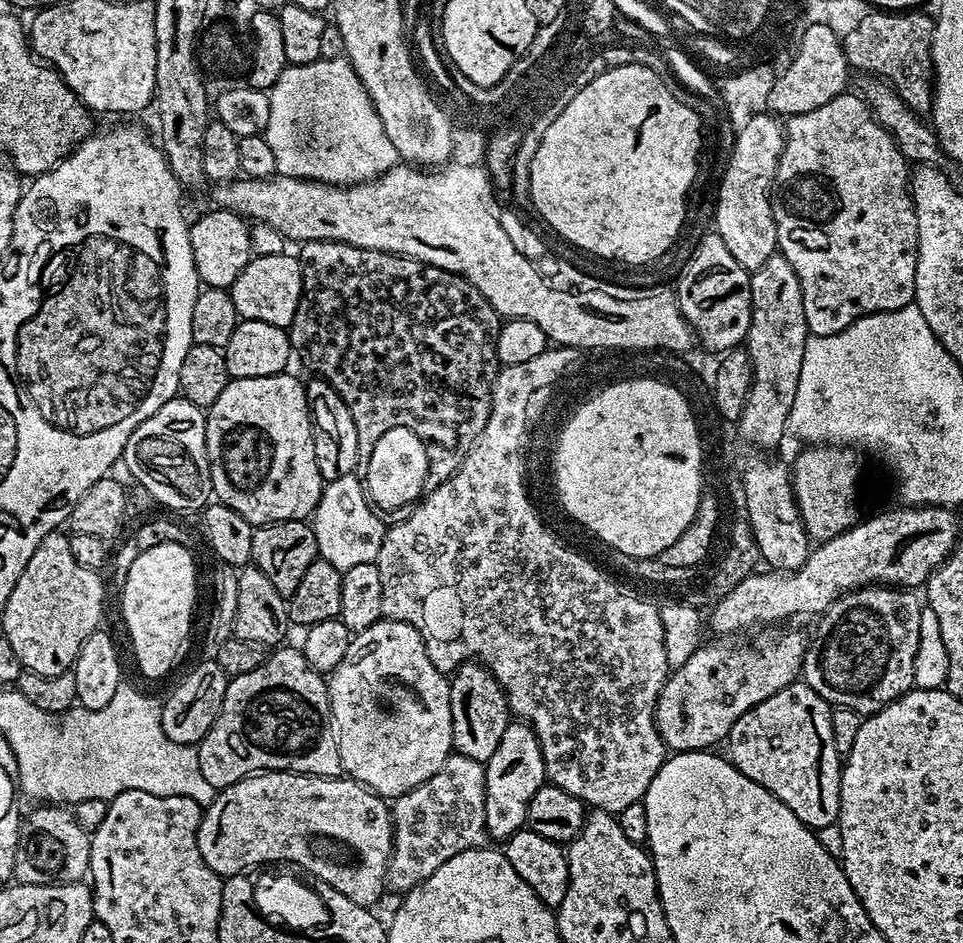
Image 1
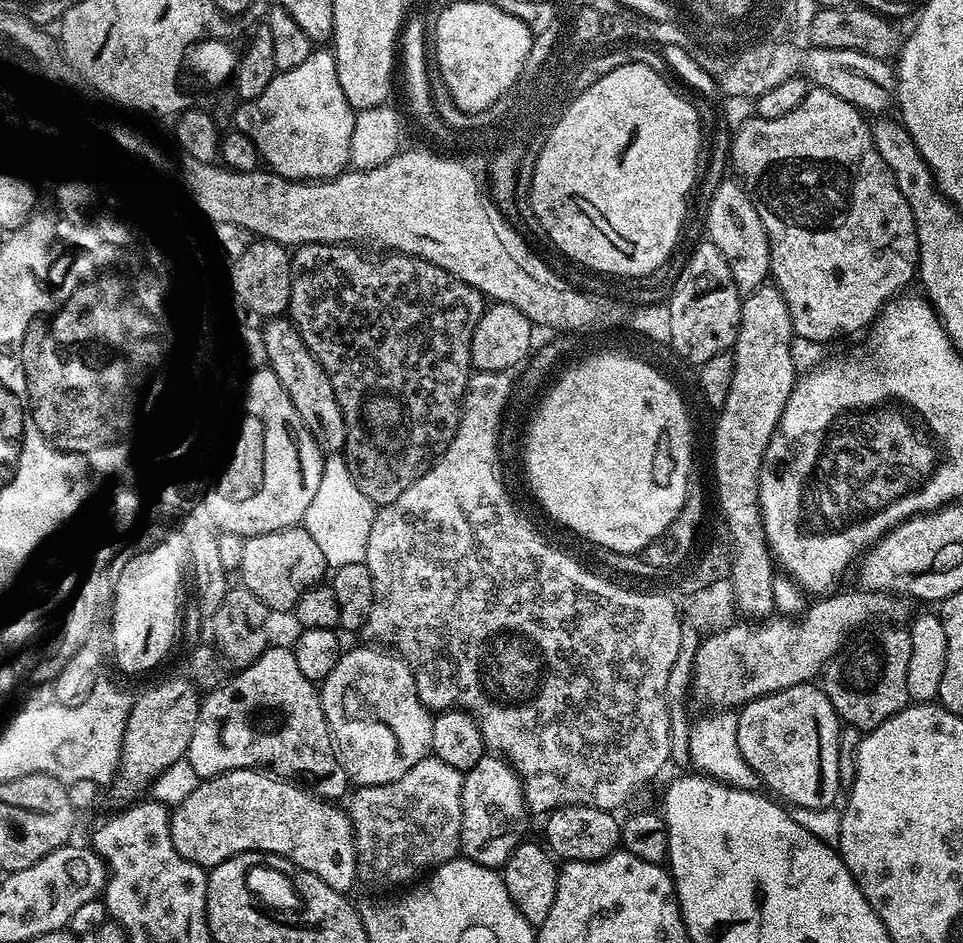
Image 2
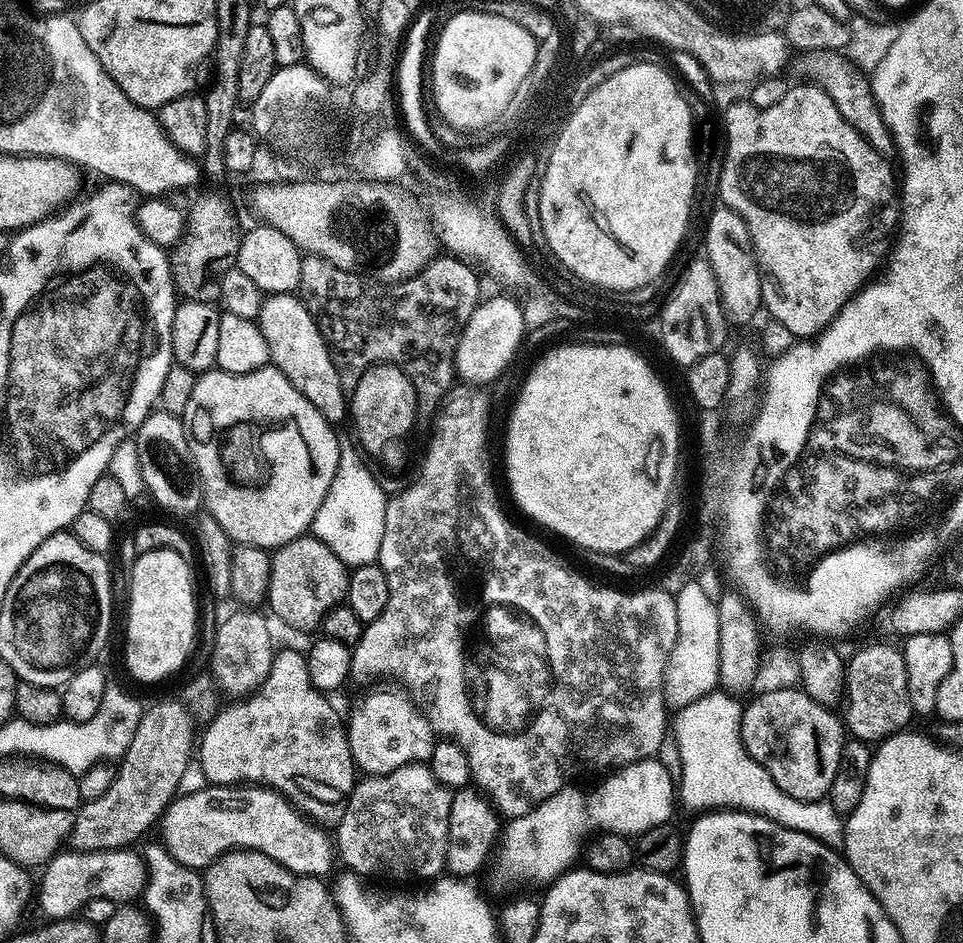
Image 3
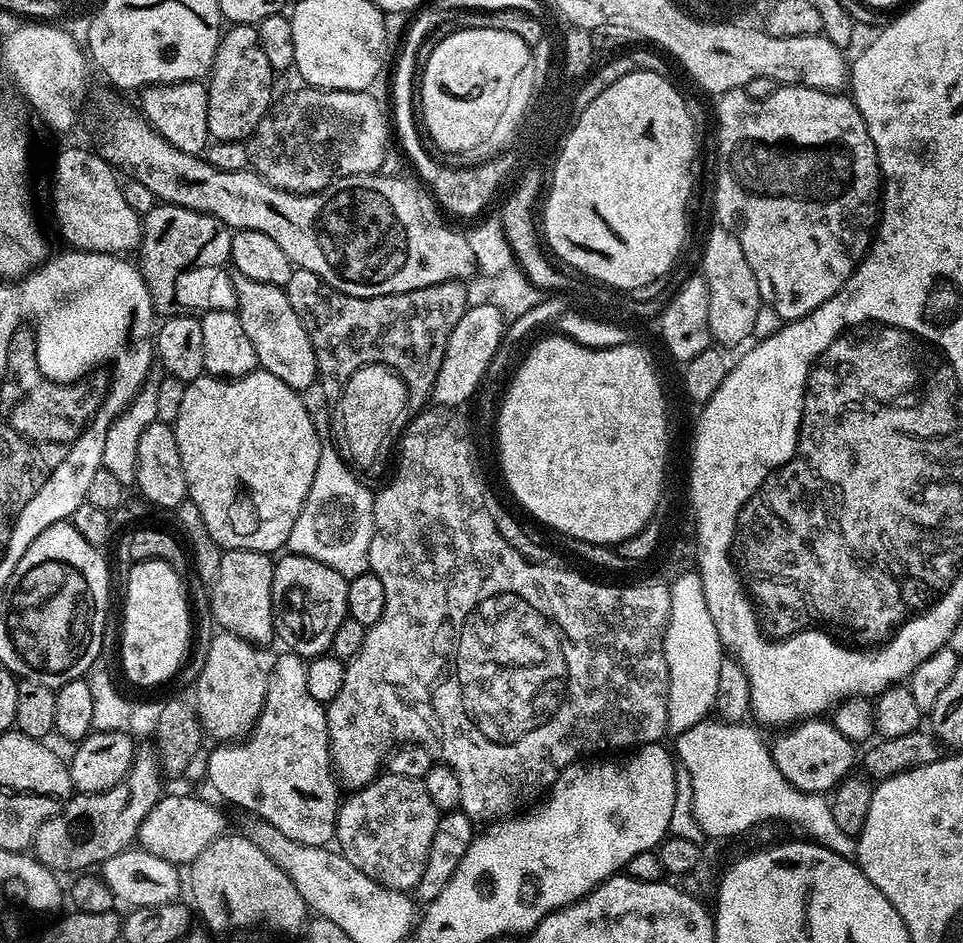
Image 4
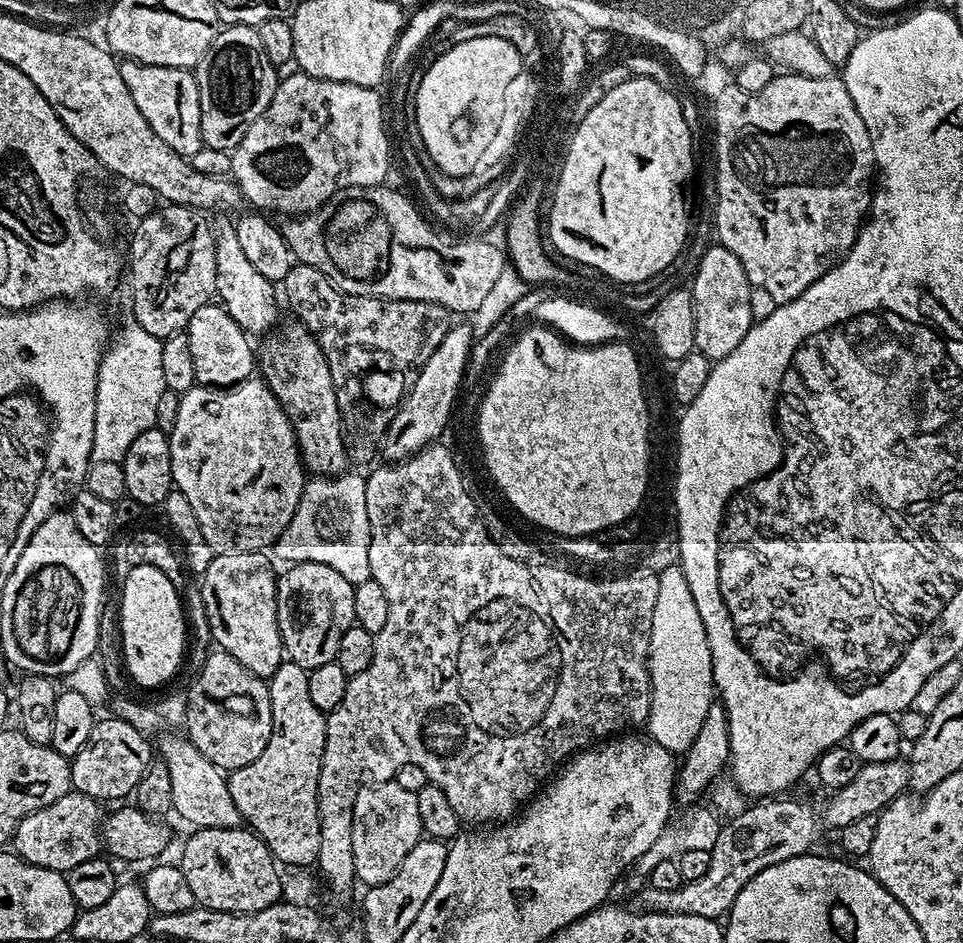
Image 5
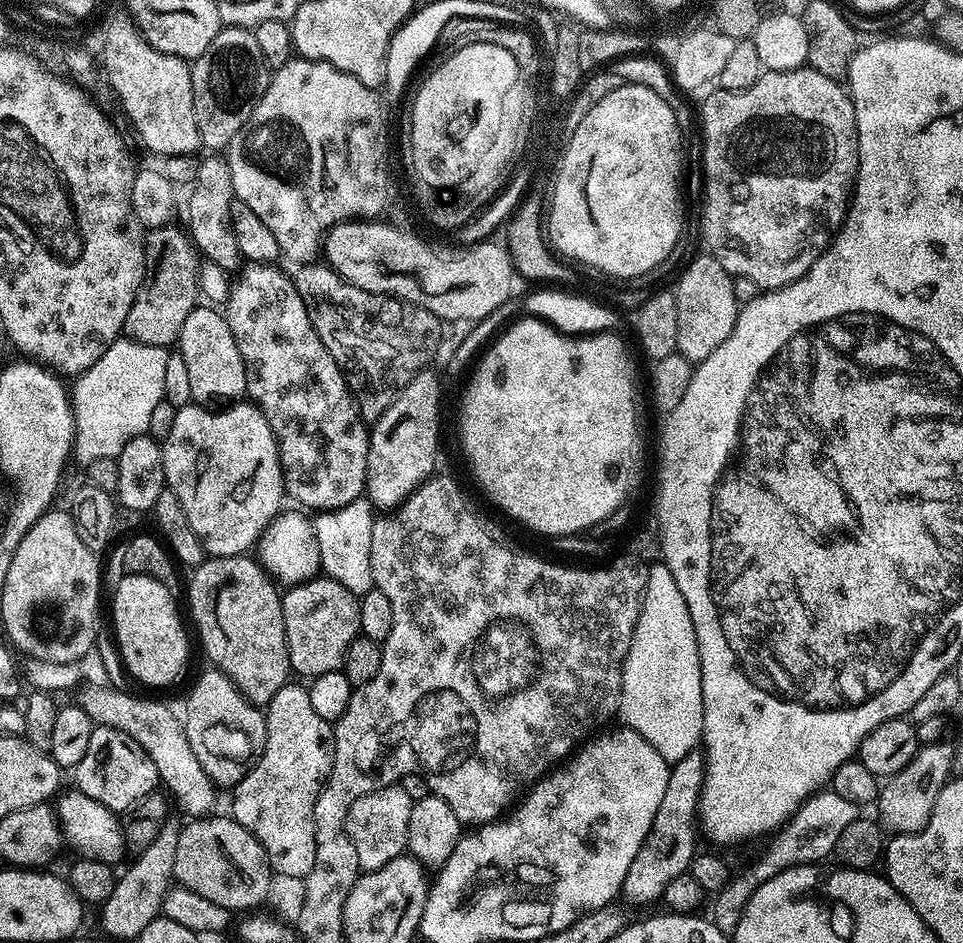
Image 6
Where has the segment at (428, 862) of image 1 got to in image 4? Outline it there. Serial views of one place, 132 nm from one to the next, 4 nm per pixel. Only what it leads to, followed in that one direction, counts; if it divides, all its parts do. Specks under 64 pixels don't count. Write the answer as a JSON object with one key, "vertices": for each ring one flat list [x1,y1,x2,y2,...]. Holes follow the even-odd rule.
{"vertices":[[381,774,371,784,355,789,349,796,352,797,349,800,347,797,341,803,340,810,336,814,334,840,338,850,348,859,350,866,358,866,358,870,374,878,374,882,399,892,411,893,422,878,422,870,426,870,426,858,434,842,434,830,438,830,438,822,442,815,440,809,434,806,430,794,426,794,423,780]]}

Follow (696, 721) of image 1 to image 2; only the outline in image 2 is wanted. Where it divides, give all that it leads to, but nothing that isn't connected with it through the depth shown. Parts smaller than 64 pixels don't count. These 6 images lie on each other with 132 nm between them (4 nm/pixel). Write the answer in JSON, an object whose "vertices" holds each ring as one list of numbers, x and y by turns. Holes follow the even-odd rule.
{"vertices":[[837,591,835,594,817,599,820,601,817,604,809,603,799,619,769,618,763,622,740,622,744,624,732,622,719,631,705,635,701,639,700,648,693,662,691,695,697,696,702,703,709,704,708,708,712,710,739,709,752,700,757,700,759,696,768,696,772,692,781,692,790,686,815,681,817,679,815,676,819,677,825,671,824,663,828,659,831,661,845,647,844,639,855,628,862,627,867,620,879,621,881,618,887,618,892,622,904,622,909,619,907,599,886,592,855,591]]}

